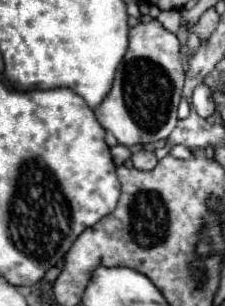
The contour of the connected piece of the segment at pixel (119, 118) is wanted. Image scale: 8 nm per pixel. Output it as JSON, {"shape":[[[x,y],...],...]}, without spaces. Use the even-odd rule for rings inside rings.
{"shape":[[[151,20],[147,24],[139,22],[135,28],[129,30],[129,50],[123,58],[123,62],[117,68],[115,82],[103,104],[95,110],[95,116],[99,124],[109,130],[119,144],[123,146],[135,146],[135,144],[149,144],[157,140],[169,138],[177,124],[177,106],[179,98],[183,92],[183,80],[185,80],[185,70],[181,64],[181,54],[179,54],[179,40],[173,32],[163,28],[157,20]]]}

